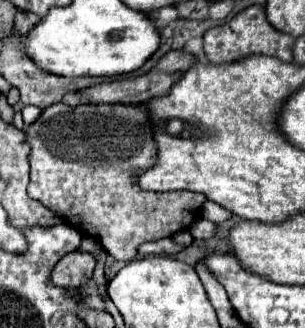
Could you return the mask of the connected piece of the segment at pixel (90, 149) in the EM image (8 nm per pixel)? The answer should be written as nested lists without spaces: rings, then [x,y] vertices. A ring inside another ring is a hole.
[[[63,102],[53,104],[43,110],[43,114],[25,128],[27,142],[31,144],[31,182],[27,194],[33,200],[43,202],[47,208],[57,212],[67,220],[69,226],[77,228],[81,234],[95,238],[103,244],[105,252],[117,260],[133,260],[137,248],[143,242],[169,238],[189,226],[201,216],[201,206],[207,200],[203,194],[195,192],[145,192],[139,188],[139,170],[141,174],[155,166],[157,148],[153,136],[153,124],[145,104],[125,106],[125,104],[85,104],[85,106],[67,106]]]

